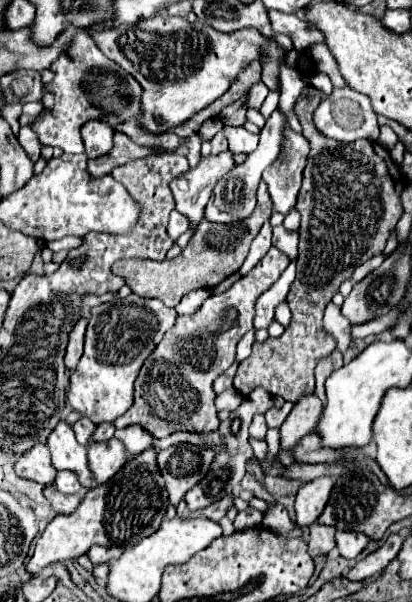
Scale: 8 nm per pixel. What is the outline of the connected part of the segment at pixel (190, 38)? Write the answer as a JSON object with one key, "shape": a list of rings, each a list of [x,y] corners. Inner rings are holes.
{"shape":[[[155,16],[93,34],[93,40],[107,58],[133,74],[143,86],[141,124],[149,132],[171,130],[215,102],[253,60],[263,62],[262,81],[269,90],[281,90],[279,66],[285,50],[275,38],[267,38],[259,30],[243,28],[225,34],[207,26],[207,22],[191,24],[179,16]],[[262,49],[265,49],[263,54]]]}

